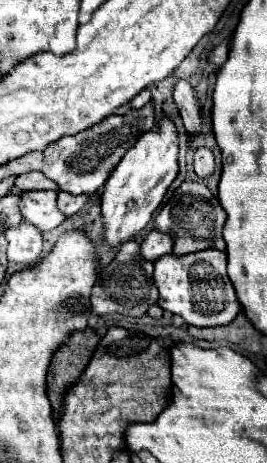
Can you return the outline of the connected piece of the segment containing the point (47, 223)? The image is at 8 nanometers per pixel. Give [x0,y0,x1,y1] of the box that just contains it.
[20,191,66,231]

